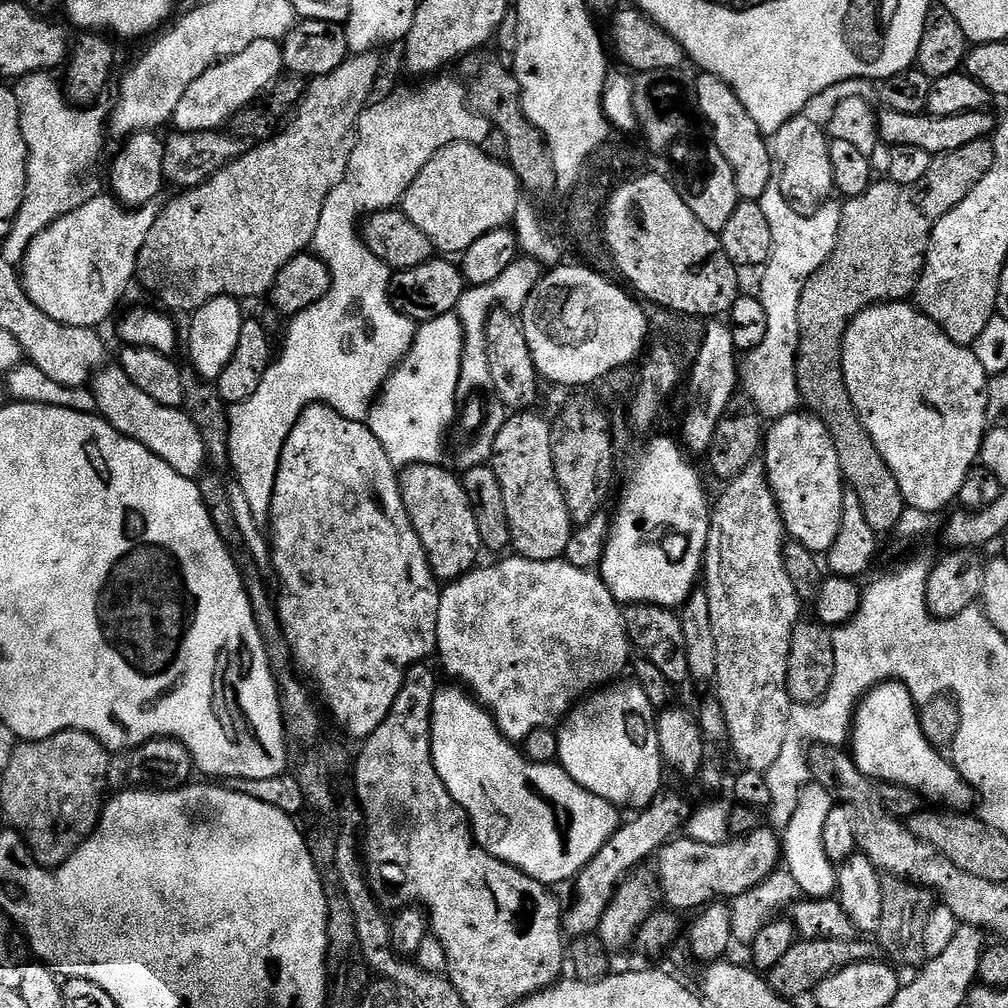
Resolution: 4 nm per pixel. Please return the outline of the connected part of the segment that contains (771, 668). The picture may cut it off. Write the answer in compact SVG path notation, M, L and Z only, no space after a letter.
M752 463L733 480L727 481L720 501L711 509L712 521L704 551L702 584L709 594L710 615L717 643L717 674L714 679L715 699L726 714L728 740L739 766L745 772L768 773L778 762L782 746L786 746L788 723L794 701L788 692L788 659L792 632L801 623L802 602L786 574L784 545L786 533L780 505L768 481L763 463Z

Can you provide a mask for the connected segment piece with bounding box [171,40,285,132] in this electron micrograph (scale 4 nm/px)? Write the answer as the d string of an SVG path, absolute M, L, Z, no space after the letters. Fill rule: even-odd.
M263 40L254 42L254 46L246 46L242 54L221 60L206 70L202 78L194 78L194 82L190 82L190 90L182 94L182 102L178 102L178 110L174 110L172 115L175 131L214 132L223 129L239 112L255 104L273 87L284 71L284 50L277 41Z

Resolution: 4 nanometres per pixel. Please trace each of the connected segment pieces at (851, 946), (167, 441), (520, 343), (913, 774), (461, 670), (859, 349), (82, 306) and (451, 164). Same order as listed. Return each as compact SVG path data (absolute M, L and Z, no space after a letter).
M822 938L821 940L797 939L794 946L790 946L788 953L766 973L766 979L771 988L786 1000L795 1001L796 996L815 993L816 987L828 976L842 971L855 964L866 964L875 961L878 948L868 938L843 940L842 938Z
M116 364L96 374L90 390L95 394L96 412L103 416L107 424L114 426L114 430L126 434L126 438L134 438L134 442L142 442L146 450L162 458L166 466L178 470L178 474L186 478L196 480L205 471L203 468L208 464L208 451L202 442L202 434L198 434L198 426L190 422L183 408L171 408L162 406L162 402L154 402L154 398L147 397L139 390Z
M498 306L490 314L486 326L486 355L490 361L490 388L496 391L497 398L501 400L498 400L499 403L513 413L535 409L540 400L542 377L534 366L530 342L526 342L524 326L517 313L507 312L504 307Z
M899 681L878 685L860 701L852 726L850 755L869 780L906 786L925 801L933 800L933 805L968 814L977 803L975 790L960 777L955 763L922 734L916 699Z
M511 559L504 560L501 564L492 564L489 568L477 567L467 576L461 576L460 579L443 585L438 602L436 652L441 662L444 663L445 670L456 679L453 681L459 682L465 689L470 690L471 695L491 712L496 724L500 727L500 733L510 741L523 742L534 730L551 729L559 725L577 704L591 696L593 692L623 677L620 675L623 674L624 667L628 668L630 664L630 660L628 662L630 641L628 632L624 629L624 614L621 605L616 603L616 599L612 597L610 590L595 571L578 569L576 566L565 563L563 559L550 562Z
M893 302L875 304L859 312L854 322L850 322L844 339L842 366L854 410L858 410L862 426L874 438L874 446L878 446L882 458L894 470L905 505L939 514L951 500L953 503L959 497L966 474L977 467L984 434L990 427L990 377L982 370L982 362L978 362L971 347L950 339L919 307Z
M96 194L78 210L58 218L26 250L22 279L30 302L54 322L99 329L134 284L138 254L154 230L160 210L156 202L131 209L111 194Z
M467 142L446 146L422 166L422 174L406 190L402 211L430 238L437 253L462 254L482 234L509 227L522 207L522 189L516 173L503 159L495 160L484 150Z

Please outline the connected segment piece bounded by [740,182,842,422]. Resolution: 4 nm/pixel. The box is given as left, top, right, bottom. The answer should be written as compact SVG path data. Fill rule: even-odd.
M776 182L768 187L758 203L762 206L762 214L766 214L766 219L770 221L772 239L772 253L768 263L763 265L764 277L758 289L762 306L766 306L768 322L765 341L743 359L740 384L745 397L752 401L761 418L771 422L797 411L802 402L797 382L797 352L800 345L798 306L802 302L802 290L806 290L806 282L810 282L812 275L836 249L842 207L839 203L829 202L811 216L804 216L792 207Z

